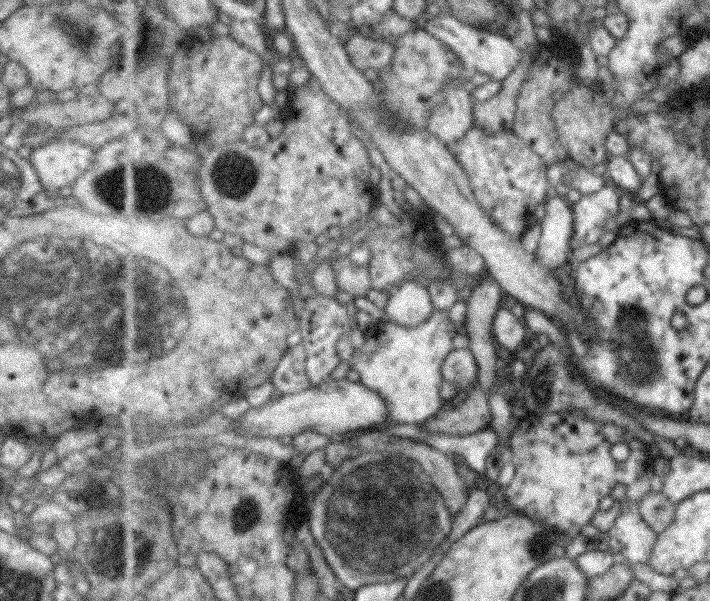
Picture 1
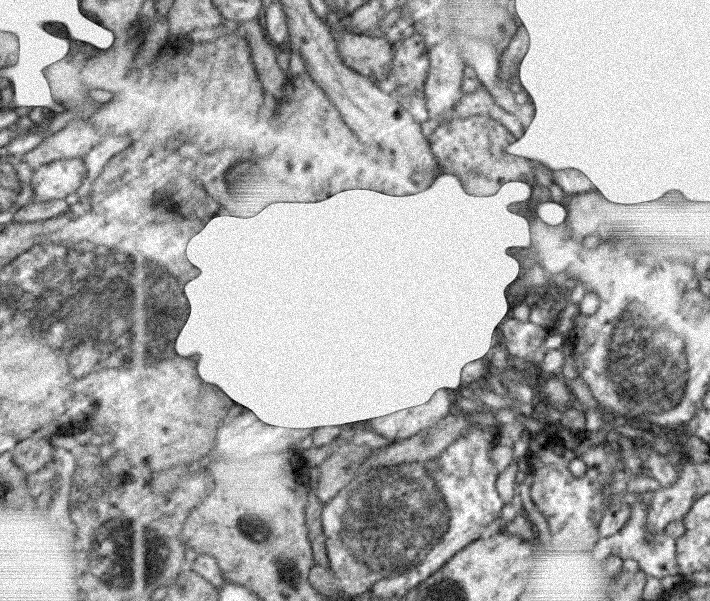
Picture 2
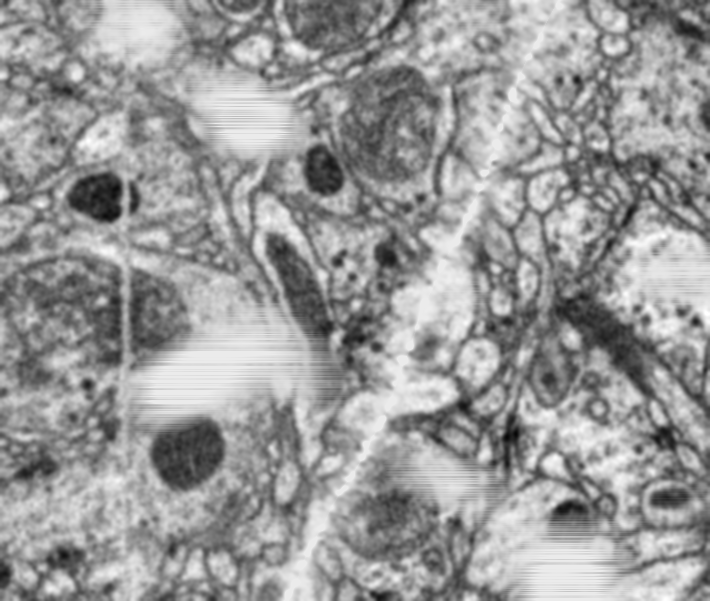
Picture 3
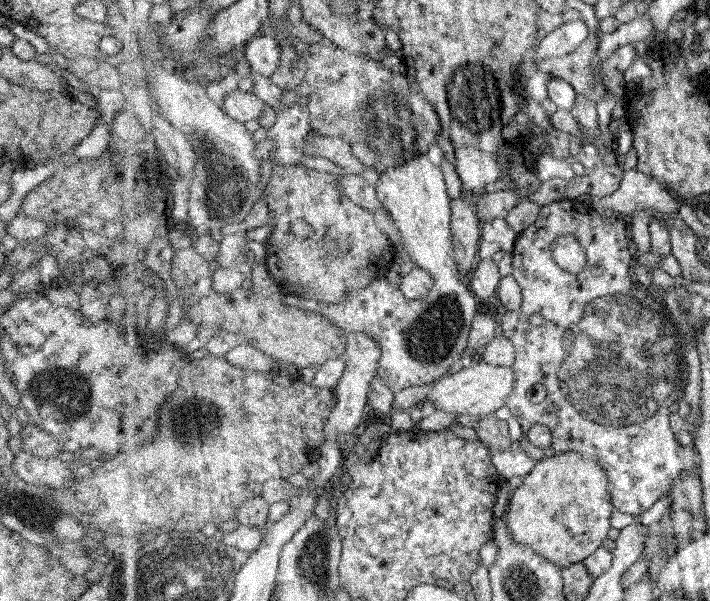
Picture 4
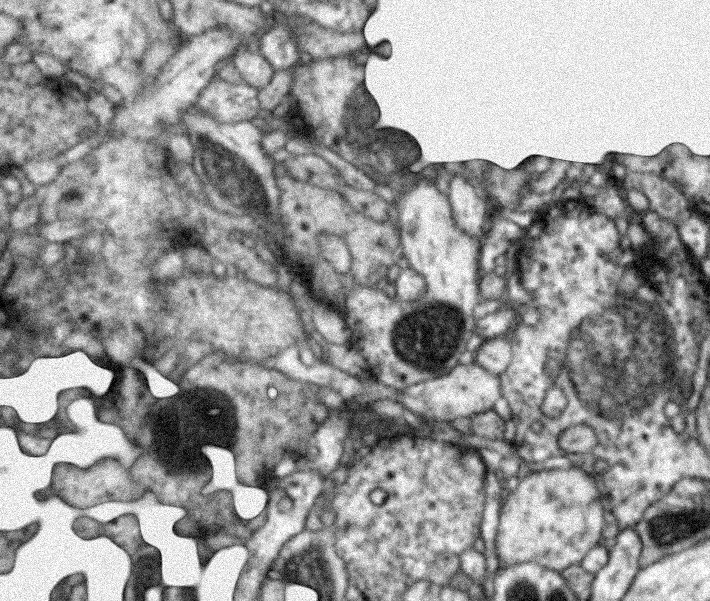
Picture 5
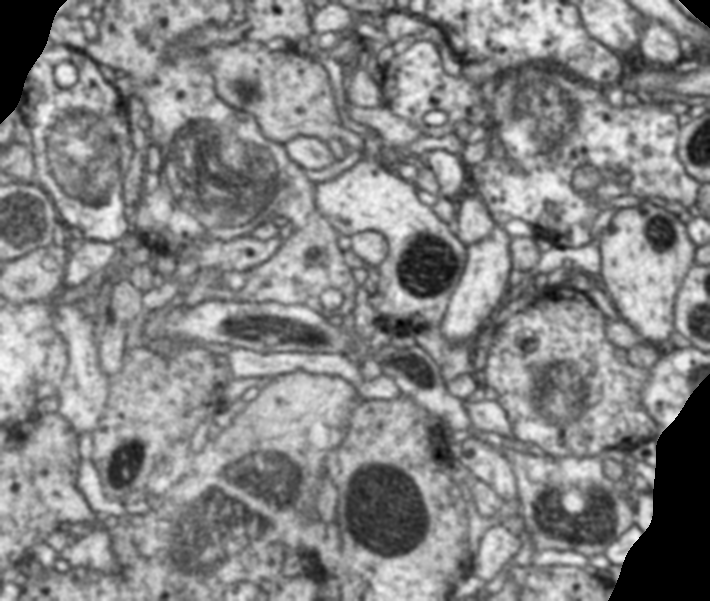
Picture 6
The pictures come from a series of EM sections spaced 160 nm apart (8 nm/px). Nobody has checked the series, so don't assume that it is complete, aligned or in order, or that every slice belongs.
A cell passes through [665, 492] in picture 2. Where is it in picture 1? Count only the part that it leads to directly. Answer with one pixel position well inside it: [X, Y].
[688, 476]

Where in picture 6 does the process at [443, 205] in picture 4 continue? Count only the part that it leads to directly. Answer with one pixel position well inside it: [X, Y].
[415, 285]

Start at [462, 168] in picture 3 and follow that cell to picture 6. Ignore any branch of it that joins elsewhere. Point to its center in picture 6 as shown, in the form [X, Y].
[310, 152]

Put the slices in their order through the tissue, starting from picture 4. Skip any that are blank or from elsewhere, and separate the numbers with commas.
4, 5, 6, 3, 1, 2

